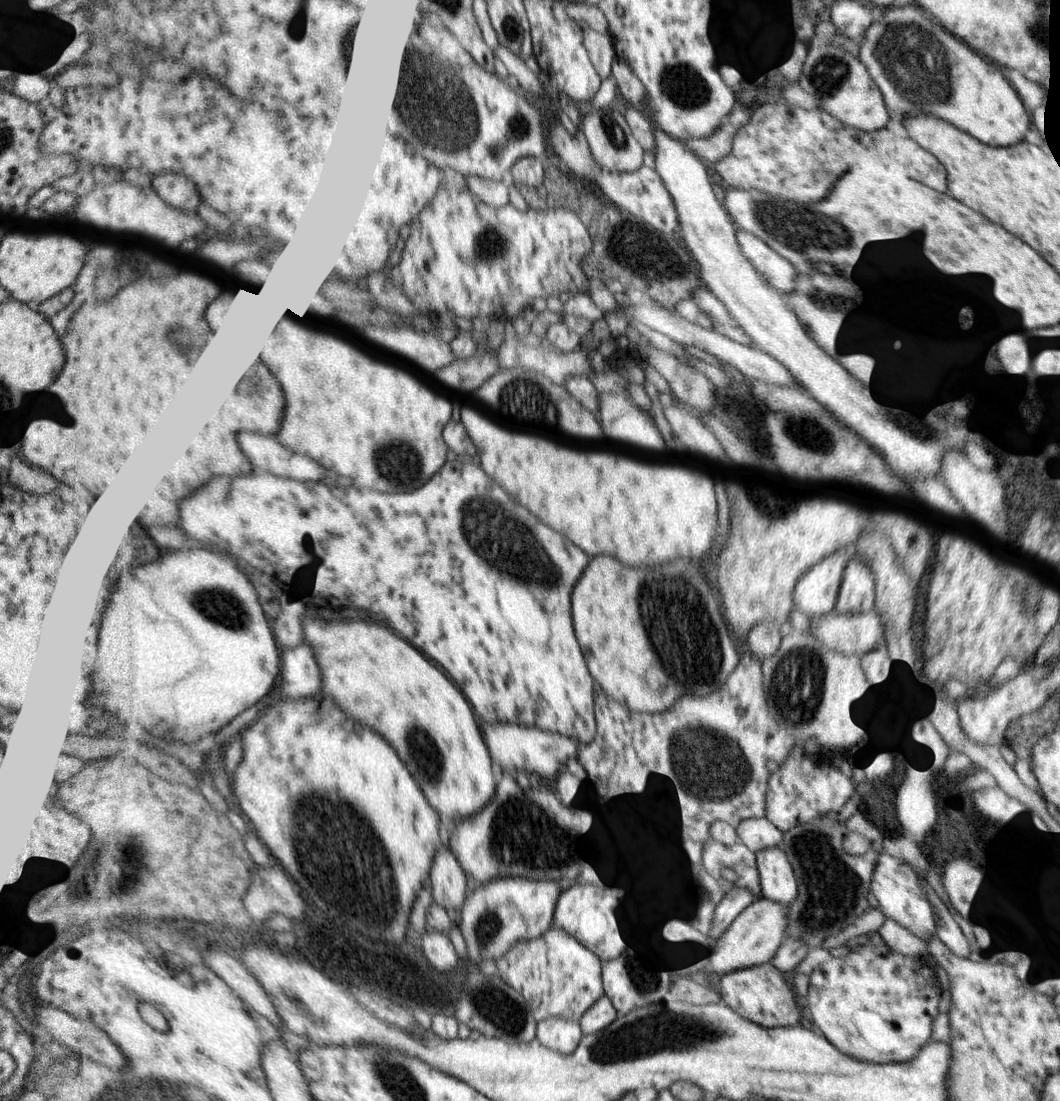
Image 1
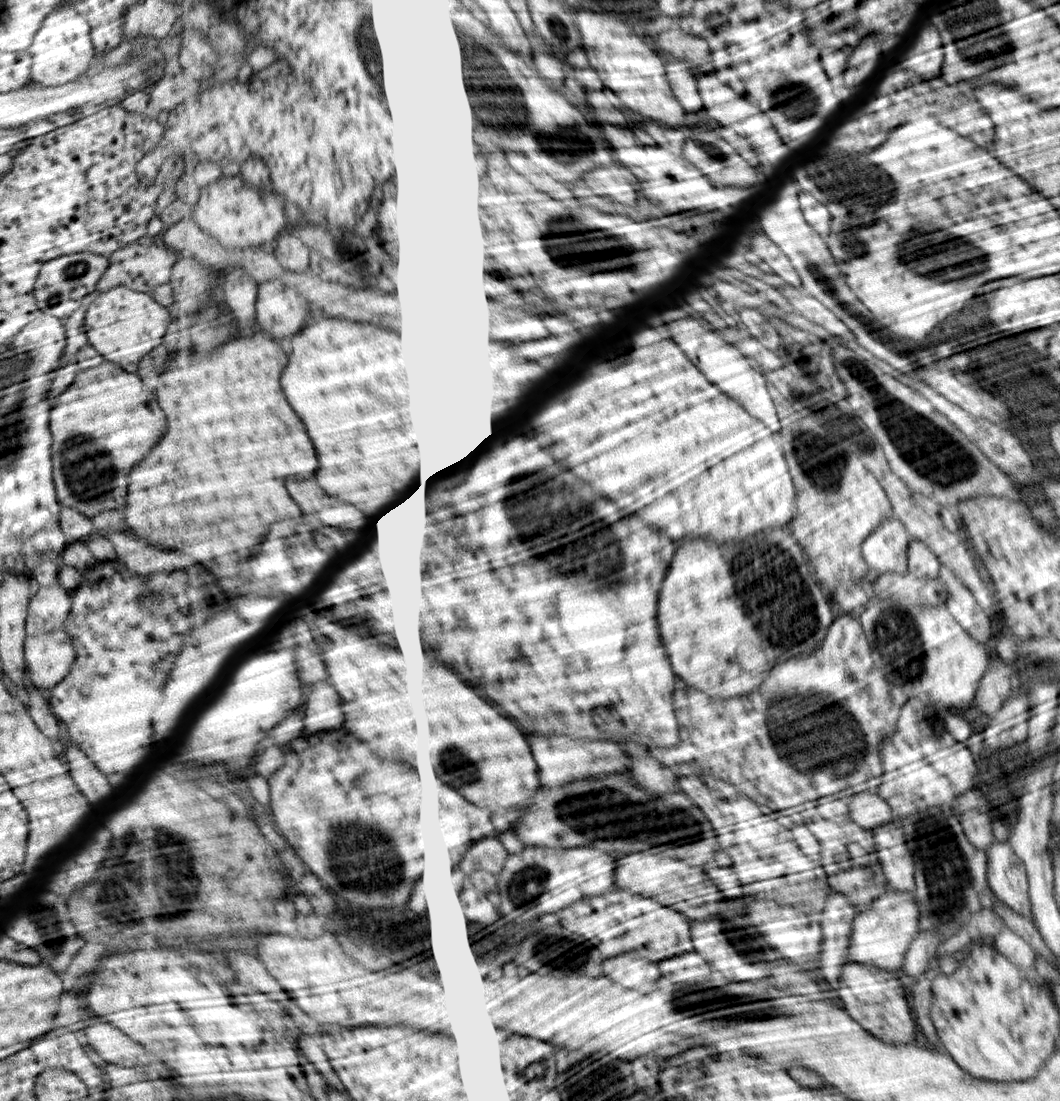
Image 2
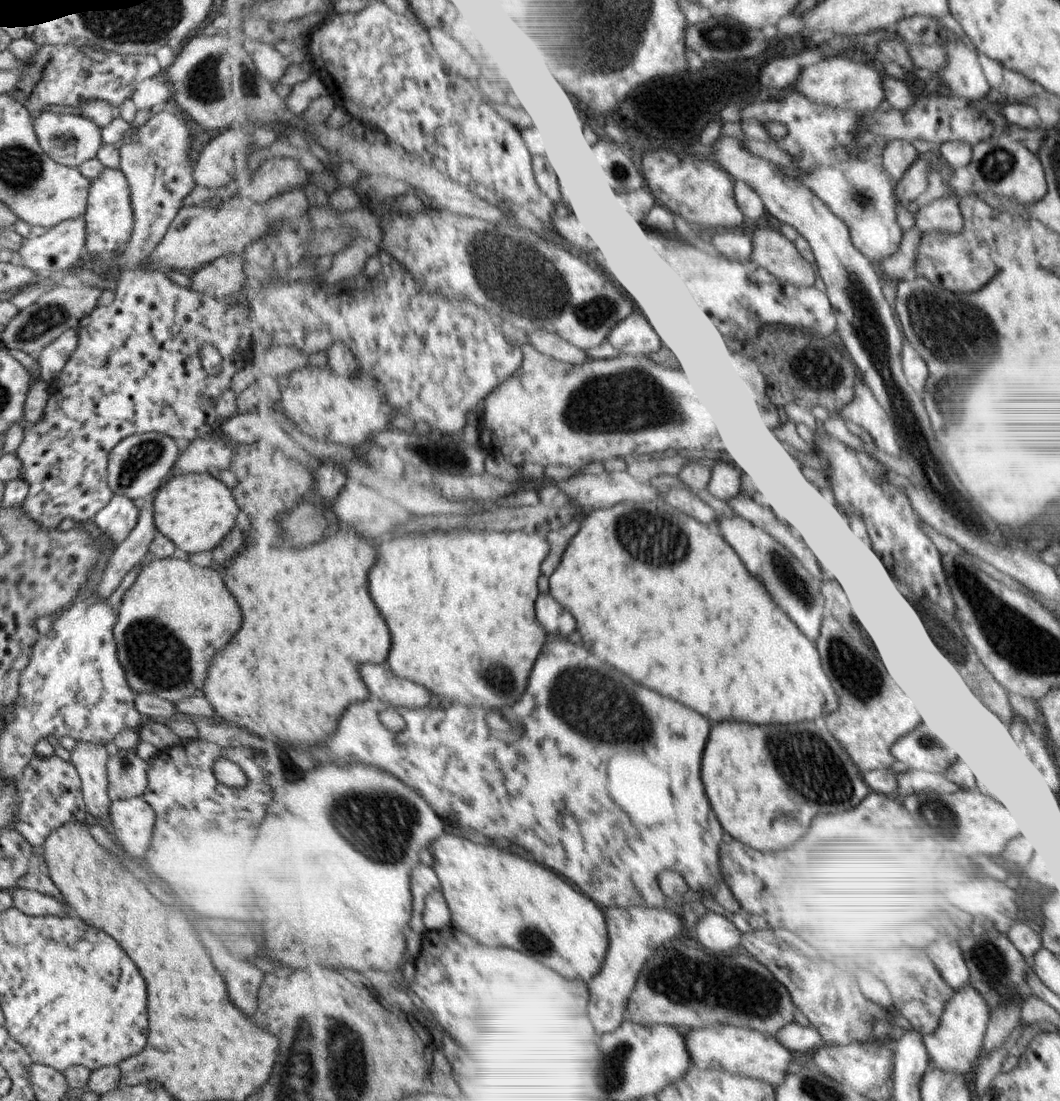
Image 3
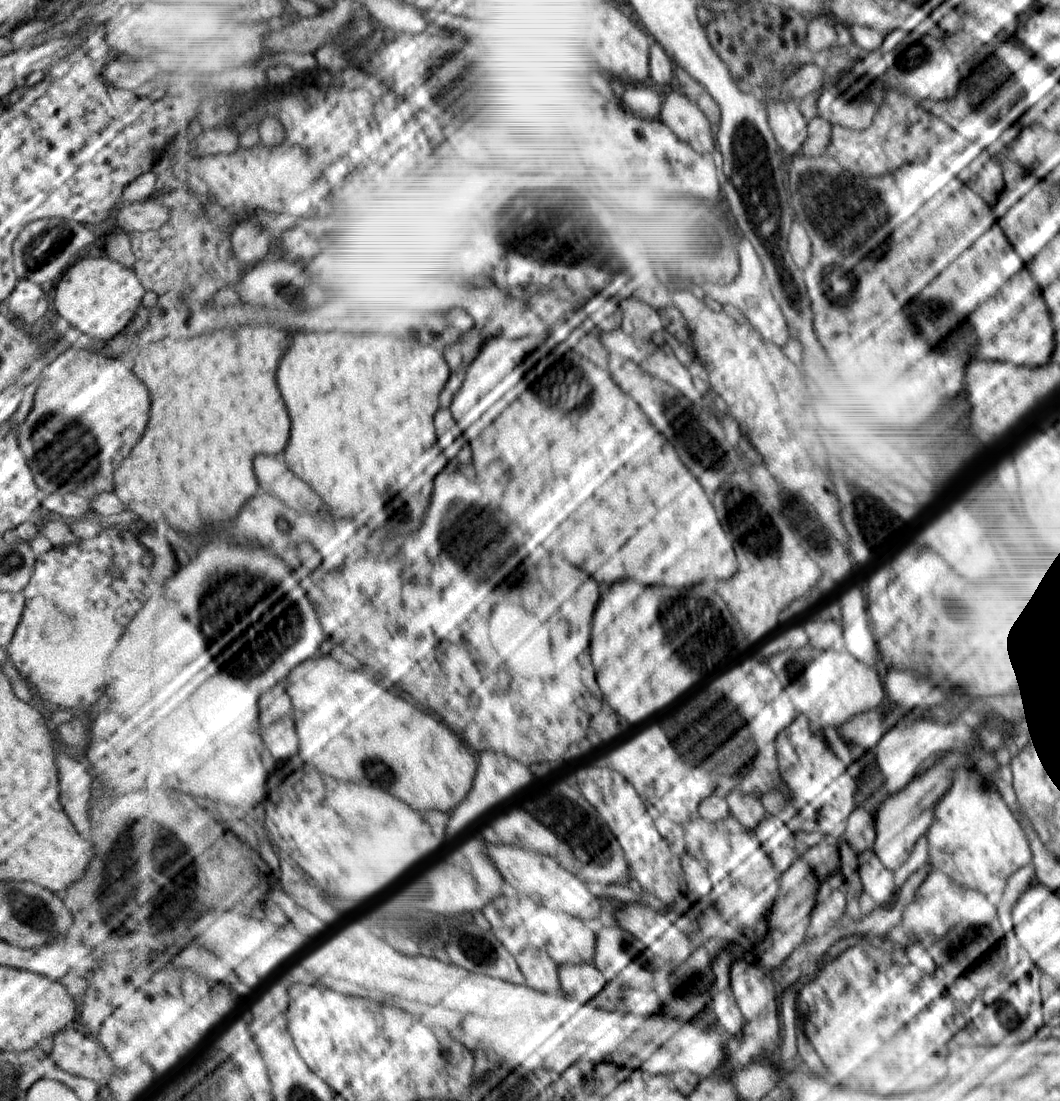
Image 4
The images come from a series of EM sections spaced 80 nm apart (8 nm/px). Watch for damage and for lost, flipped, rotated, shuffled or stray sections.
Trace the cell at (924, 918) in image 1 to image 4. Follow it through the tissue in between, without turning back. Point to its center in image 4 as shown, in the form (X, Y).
(875, 880)

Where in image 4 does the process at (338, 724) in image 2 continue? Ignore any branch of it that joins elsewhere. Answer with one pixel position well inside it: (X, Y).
(282, 741)

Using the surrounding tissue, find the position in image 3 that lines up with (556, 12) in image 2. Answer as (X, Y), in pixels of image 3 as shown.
(620, 159)

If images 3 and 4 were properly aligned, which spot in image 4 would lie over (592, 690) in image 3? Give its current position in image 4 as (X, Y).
(482, 534)

